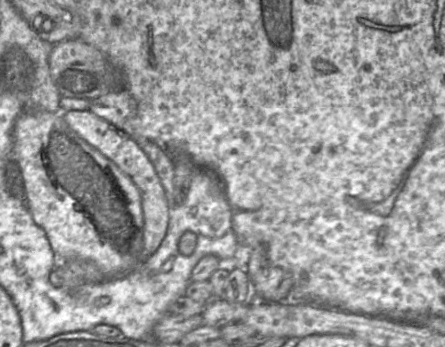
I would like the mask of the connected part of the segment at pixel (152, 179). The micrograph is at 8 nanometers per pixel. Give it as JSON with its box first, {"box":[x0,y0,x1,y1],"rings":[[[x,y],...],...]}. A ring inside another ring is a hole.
{"box":[64,110,169,264],"rings":[[[89,110],[64,112],[67,124],[88,144],[100,151],[126,173],[137,186],[142,201],[144,217],[143,249],[141,264],[152,256],[164,240],[169,222],[168,200],[164,188],[148,156],[125,132],[117,129],[111,123],[96,116]]]}

